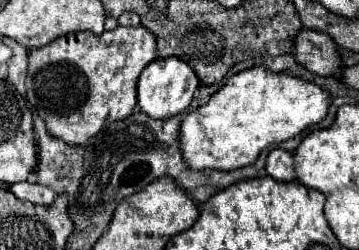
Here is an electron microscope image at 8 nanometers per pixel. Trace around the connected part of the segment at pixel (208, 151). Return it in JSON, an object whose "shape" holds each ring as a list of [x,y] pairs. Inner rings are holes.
{"shape":[[[258,66],[258,68],[250,68],[250,70],[234,74],[218,92],[210,96],[210,100],[204,106],[198,106],[196,110],[188,112],[180,122],[178,146],[182,150],[186,168],[194,172],[200,172],[200,170],[228,172],[228,170],[254,164],[266,146],[280,144],[284,140],[298,136],[304,128],[320,122],[326,116],[326,112],[328,112],[328,92],[324,92],[316,84],[306,82],[302,78],[272,74]]]}

